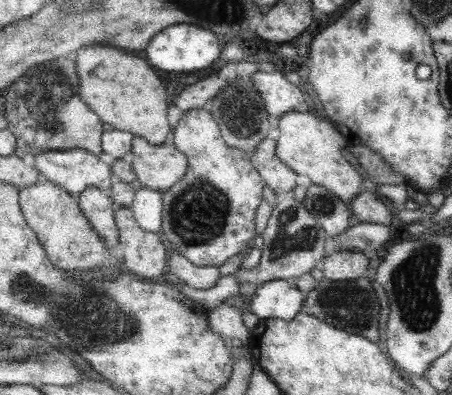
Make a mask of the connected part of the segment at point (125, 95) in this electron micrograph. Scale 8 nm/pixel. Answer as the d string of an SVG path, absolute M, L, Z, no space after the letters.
M113 45L95 49L83 47L77 52L77 69L81 69L81 97L95 109L105 123L115 125L117 130L125 130L134 136L144 138L153 145L161 145L169 131L165 121L167 97L163 83L157 79L155 71L137 57L123 55Z

